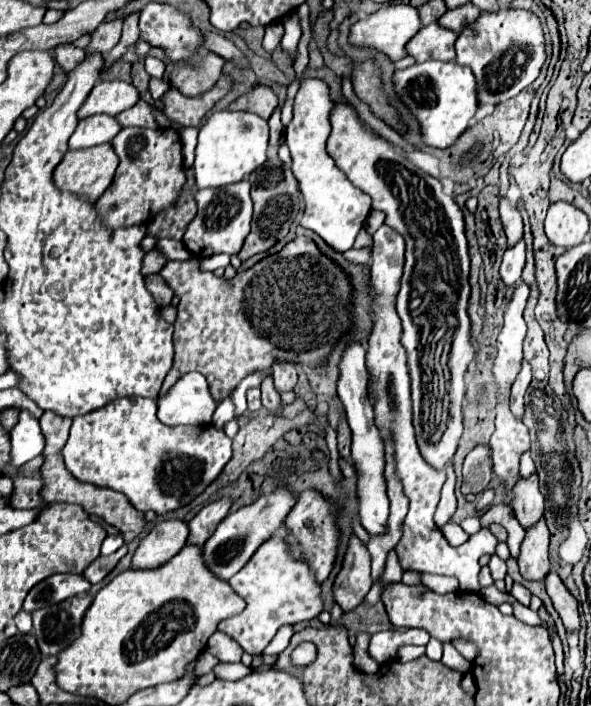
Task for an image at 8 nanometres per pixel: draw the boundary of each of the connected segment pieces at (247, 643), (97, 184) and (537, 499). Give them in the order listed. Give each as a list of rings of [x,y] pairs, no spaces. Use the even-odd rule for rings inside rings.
[[[284,538],[266,540],[254,552],[252,560],[248,560],[248,566],[232,576],[230,586],[234,586],[234,592],[244,598],[246,610],[238,616],[222,620],[218,624],[218,630],[234,638],[252,656],[262,654],[262,650],[270,644],[280,626],[310,620],[318,616],[324,608],[324,602],[320,598],[320,586],[316,584],[310,568],[290,556]]]
[[[100,144],[100,146],[92,146],[88,150],[68,150],[66,156],[62,158],[62,162],[54,168],[54,184],[58,190],[64,192],[72,192],[76,196],[80,196],[82,200],[96,204],[96,200],[102,196],[102,192],[110,186],[114,172],[118,166],[118,156],[112,150],[110,144]]]
[[[536,472],[516,482],[516,486],[512,488],[510,504],[524,528],[530,528],[532,524],[536,524],[536,518],[540,518],[544,512],[544,496],[540,494]]]

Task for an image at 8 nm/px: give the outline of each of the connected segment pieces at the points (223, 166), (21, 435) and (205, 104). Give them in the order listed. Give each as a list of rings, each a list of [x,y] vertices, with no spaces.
[[[214,112],[200,128],[196,162],[192,166],[196,188],[220,188],[248,180],[248,176],[266,160],[268,122],[252,112]]]
[[[24,410],[20,412],[20,420],[16,428],[10,432],[12,450],[10,450],[10,466],[18,468],[28,460],[40,456],[46,446],[46,438],[36,418],[28,416]]]
[[[220,74],[218,82],[208,92],[202,92],[194,98],[184,96],[180,90],[170,86],[168,92],[162,96],[164,112],[170,120],[174,120],[180,126],[200,126],[206,112],[218,100],[222,100],[230,92],[230,88],[232,88],[232,78],[228,74]]]

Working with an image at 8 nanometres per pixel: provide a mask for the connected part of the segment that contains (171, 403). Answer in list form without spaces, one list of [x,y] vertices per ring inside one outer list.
[[[194,372],[182,376],[164,398],[158,398],[158,418],[168,426],[206,426],[214,410],[216,402],[208,392],[206,378]]]

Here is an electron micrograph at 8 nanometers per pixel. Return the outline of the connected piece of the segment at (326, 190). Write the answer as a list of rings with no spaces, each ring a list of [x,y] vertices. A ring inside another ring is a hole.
[[[300,80],[300,90],[294,100],[294,118],[286,128],[286,144],[292,154],[292,172],[306,202],[304,218],[300,224],[320,234],[338,252],[346,252],[352,248],[358,230],[372,210],[372,198],[344,176],[344,172],[334,164],[334,158],[326,150],[326,140],[332,130],[330,114],[334,106],[336,104],[330,96],[330,86],[324,80]]]

